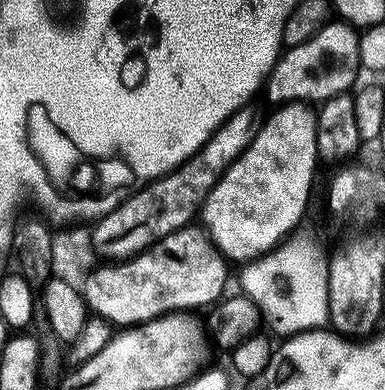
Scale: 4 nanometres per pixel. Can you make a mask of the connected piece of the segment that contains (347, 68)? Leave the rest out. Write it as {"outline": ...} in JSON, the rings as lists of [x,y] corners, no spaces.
{"outline":[[[329,22],[325,24],[323,30],[314,34],[304,44],[289,47],[281,55],[274,72],[277,77],[279,75],[288,76],[280,88],[285,101],[323,102],[332,96],[343,96],[357,83],[357,81],[355,82],[356,75],[361,75],[362,72],[360,32],[351,24]]]}

